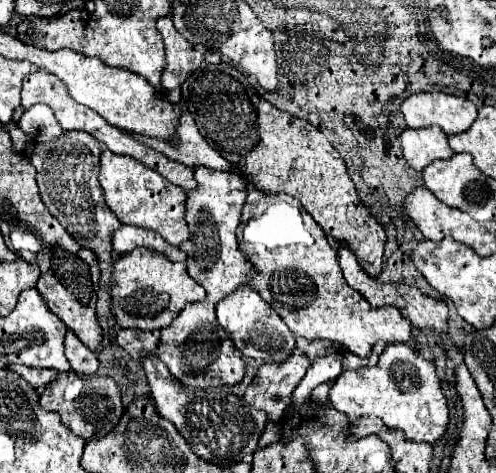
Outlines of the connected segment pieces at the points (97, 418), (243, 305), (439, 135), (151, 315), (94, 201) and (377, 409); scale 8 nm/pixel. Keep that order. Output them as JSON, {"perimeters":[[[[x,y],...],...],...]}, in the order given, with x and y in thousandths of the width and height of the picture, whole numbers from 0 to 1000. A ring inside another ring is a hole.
{"perimeters":[[[[119,786],[115,799],[91,816],[79,833],[79,850],[91,867],[115,867],[131,892],[131,901],[183,930],[188,922],[212,922],[228,913],[240,884],[248,879],[248,854],[240,837],[240,820],[220,795],[159,795],[151,786]]],[[[486,605],[474,622],[458,626],[454,634],[446,634],[438,643],[438,677],[462,702],[474,736],[490,753],[567,770],[587,753],[587,744],[595,736],[591,702],[579,693],[579,685],[567,677],[567,668],[546,651],[546,643],[526,634],[526,626],[502,605]]],[[[865,266],[849,275],[821,271],[813,275],[804,296],[813,304],[813,330],[821,347],[845,364],[857,351],[865,351],[873,338],[885,334],[901,338],[913,330],[913,317],[901,304],[901,283],[889,279],[889,271],[881,266]]],[[[272,524],[268,537],[248,537],[232,554],[224,600],[224,660],[232,664],[236,685],[248,693],[325,698],[349,681],[349,672],[357,668],[357,660],[365,660],[365,651],[373,651],[373,643],[401,638],[413,630],[409,605],[381,588],[373,558],[353,558],[337,541],[300,524]]],[[[127,279],[119,292],[67,309],[50,317],[58,342],[75,359],[75,393],[87,419],[87,431],[99,448],[127,474],[127,482],[155,507],[163,520],[188,529],[200,554],[224,550],[224,495],[244,478],[240,461],[212,431],[208,397],[196,381],[200,372],[200,300],[175,279]]],[[[784,727],[760,774],[692,786],[663,829],[663,854],[708,888],[748,875],[768,884],[780,905],[813,909],[825,930],[873,939],[897,922],[905,901],[905,854],[885,808],[869,761],[845,753],[821,727]]]]}

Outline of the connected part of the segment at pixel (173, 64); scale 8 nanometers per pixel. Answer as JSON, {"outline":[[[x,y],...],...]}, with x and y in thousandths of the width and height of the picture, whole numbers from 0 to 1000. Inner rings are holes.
{"outline":[[[341,30],[317,42],[317,63],[325,68],[333,89],[333,127],[337,127],[337,140],[325,156],[325,182],[329,190],[345,195],[361,186],[373,173],[373,165],[409,135],[417,101],[409,93],[377,89],[349,55]]]}

